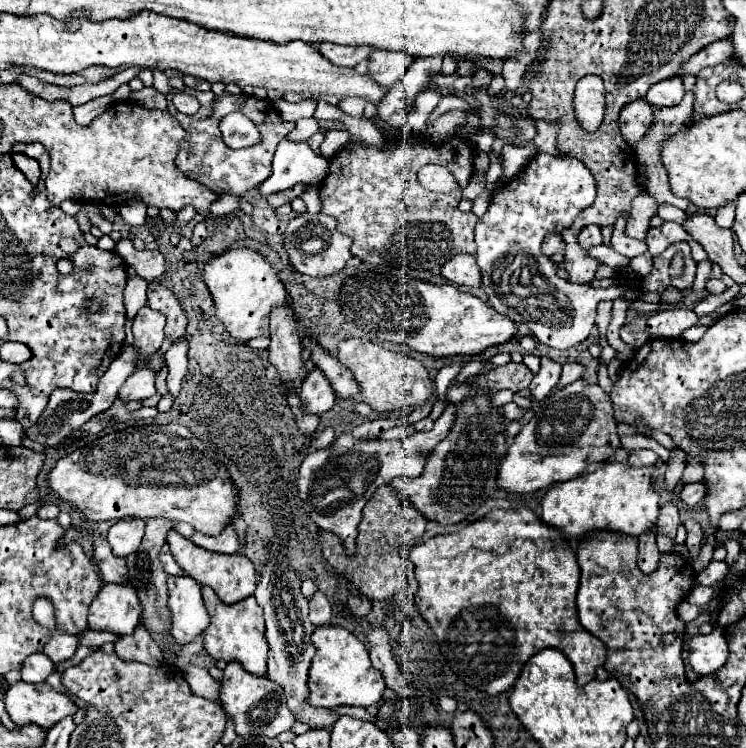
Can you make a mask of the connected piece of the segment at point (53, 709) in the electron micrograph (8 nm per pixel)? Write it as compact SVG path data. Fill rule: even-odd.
M17 682L9 686L5 694L5 704L11 720L21 728L27 724L37 724L43 730L53 728L61 718L73 716L77 706L67 694L57 692L47 682L29 684Z

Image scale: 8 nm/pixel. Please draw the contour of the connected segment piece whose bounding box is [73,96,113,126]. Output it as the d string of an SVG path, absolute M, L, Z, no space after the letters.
M101 96L101 98L93 98L85 104L79 104L79 106L73 106L73 116L75 120L81 124L81 126L89 126L97 116L101 116L109 104L113 102L113 96Z

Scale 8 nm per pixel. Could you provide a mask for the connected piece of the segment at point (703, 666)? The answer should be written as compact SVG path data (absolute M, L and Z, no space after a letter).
M721 628L707 636L693 636L689 640L689 664L697 676L715 674L727 662L727 642Z

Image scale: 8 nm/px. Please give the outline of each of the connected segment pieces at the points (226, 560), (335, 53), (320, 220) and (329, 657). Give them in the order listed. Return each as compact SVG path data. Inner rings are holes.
M171 530L167 534L167 544L171 548L171 554L173 554L175 562L181 566L181 570L187 576L195 578L197 584L211 586L217 592L221 602L235 604L235 602L241 602L243 598L247 598L247 596L251 596L255 592L257 570L255 570L255 566L251 564L251 560L247 556L237 556L237 554L227 556L227 554L215 554L215 552L209 552L209 550L201 550L191 540L177 534L175 530Z
M333 42L319 44L319 52L329 58L335 66L357 66L361 60L365 60L375 48L373 46L341 46Z
M299 214L287 224L287 230L283 234L283 248L289 256L289 264L307 276L313 278L325 278L339 274L347 260L351 258L351 240L349 236L341 234L337 230L337 222L331 216L325 214Z
M325 626L313 632L317 654L309 670L309 704L319 708L337 706L371 706L383 698L385 682L383 676L373 668L367 648L347 630Z

